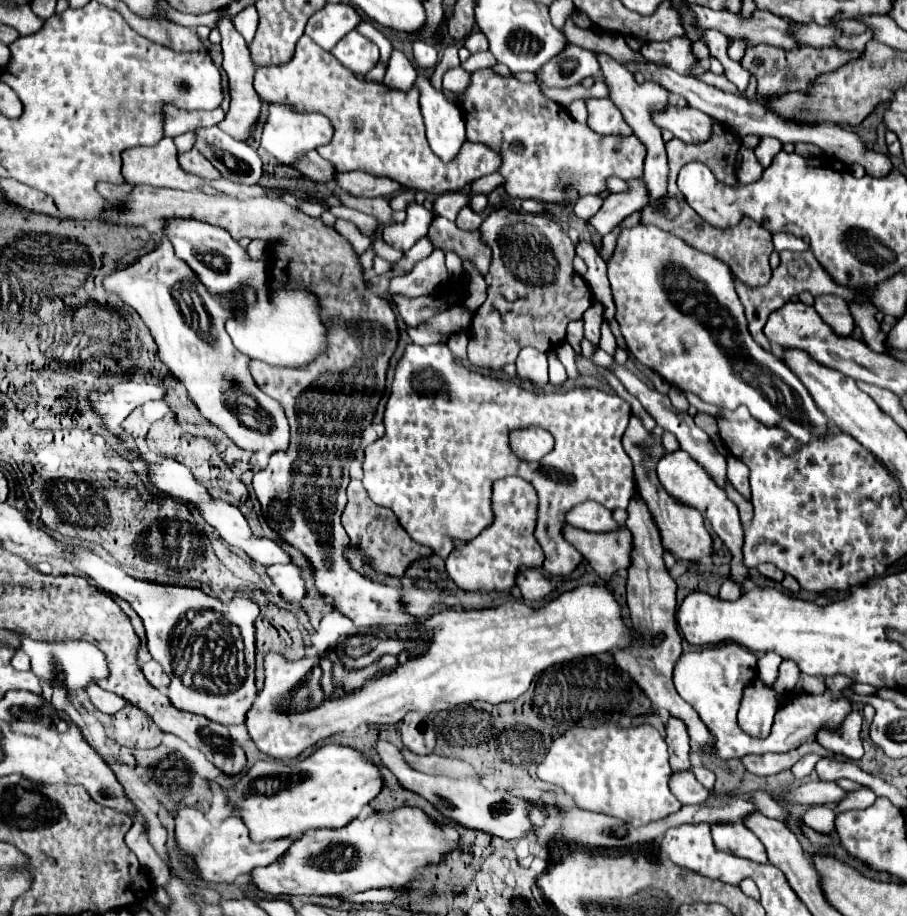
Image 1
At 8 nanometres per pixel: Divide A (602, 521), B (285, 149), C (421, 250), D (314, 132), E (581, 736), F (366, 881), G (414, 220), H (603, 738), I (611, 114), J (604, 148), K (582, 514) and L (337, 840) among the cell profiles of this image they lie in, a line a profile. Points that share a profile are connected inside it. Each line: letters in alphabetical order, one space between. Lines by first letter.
A K
B D
C
E H
F L
G
I
J

